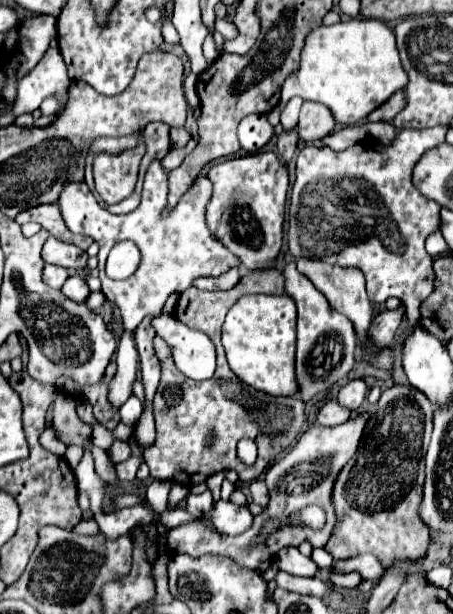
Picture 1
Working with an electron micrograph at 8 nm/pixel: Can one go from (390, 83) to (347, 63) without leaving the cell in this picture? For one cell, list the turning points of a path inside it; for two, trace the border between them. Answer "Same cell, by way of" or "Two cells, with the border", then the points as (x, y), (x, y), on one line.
Same cell, by way of (391, 82)

